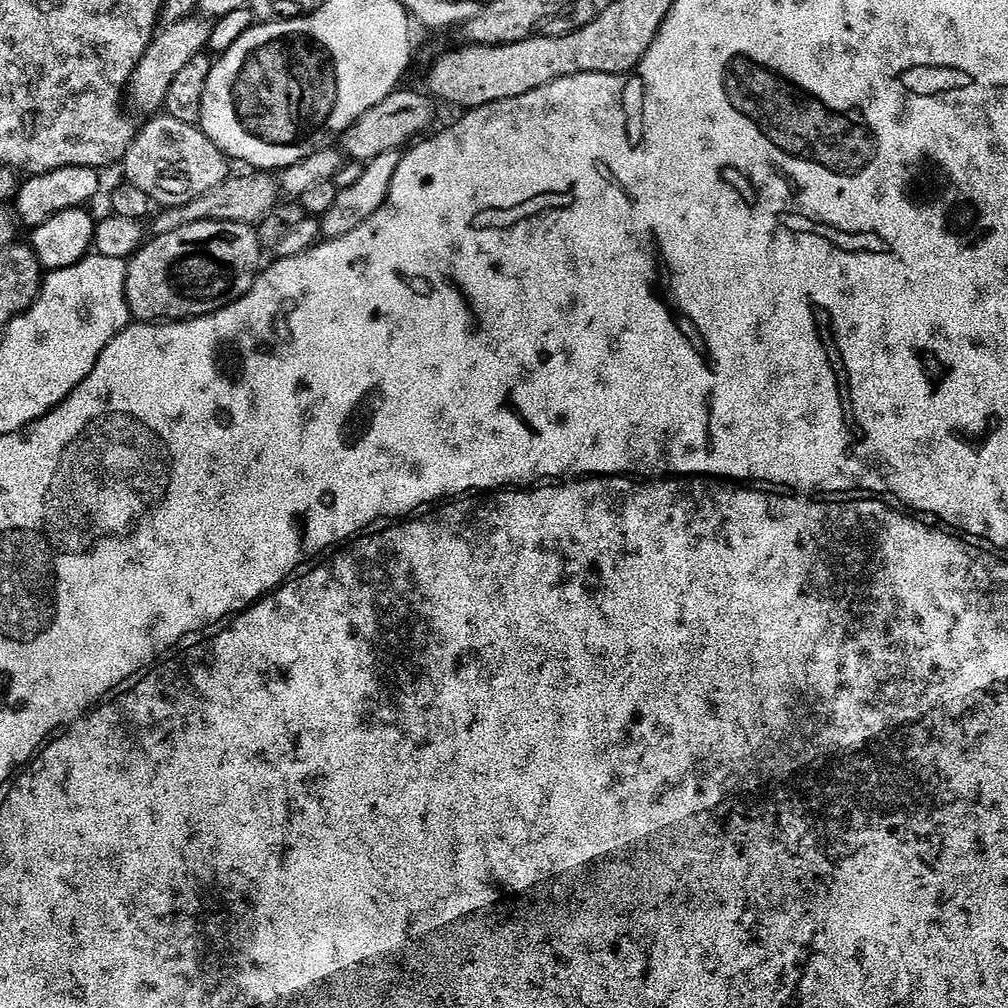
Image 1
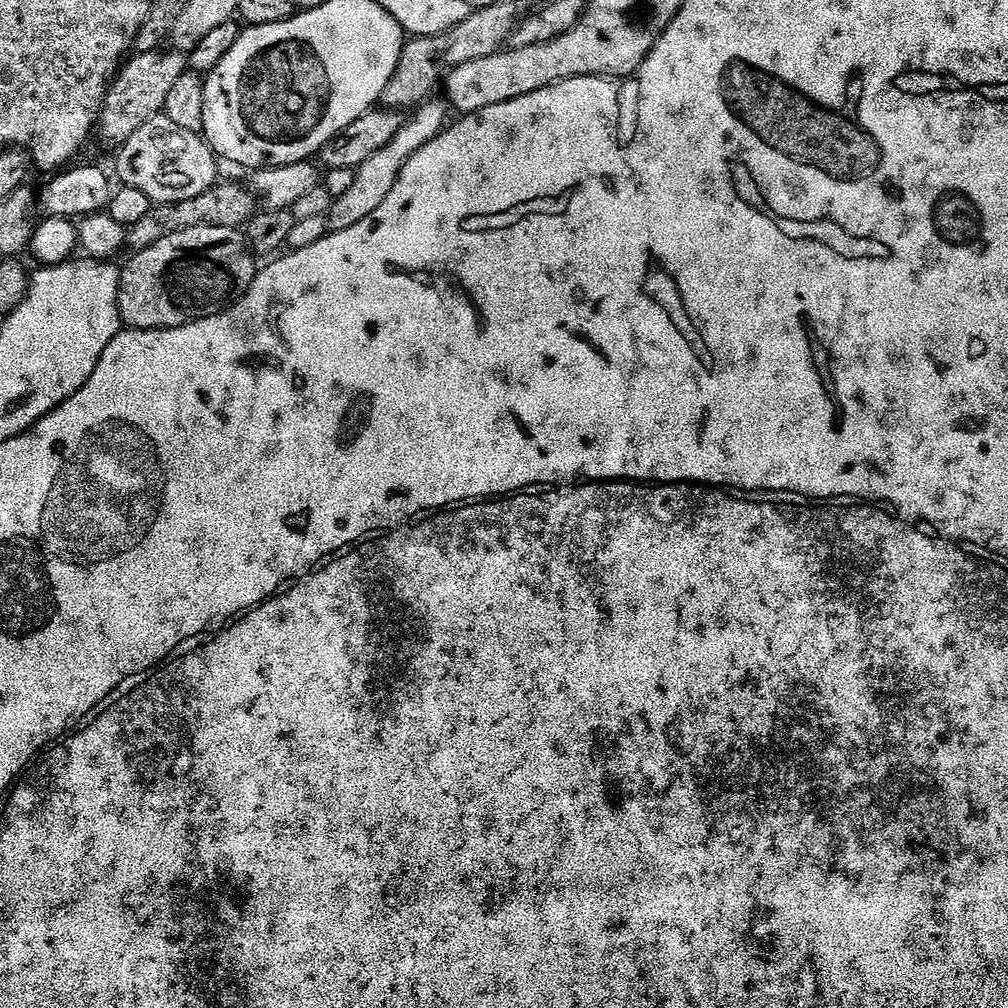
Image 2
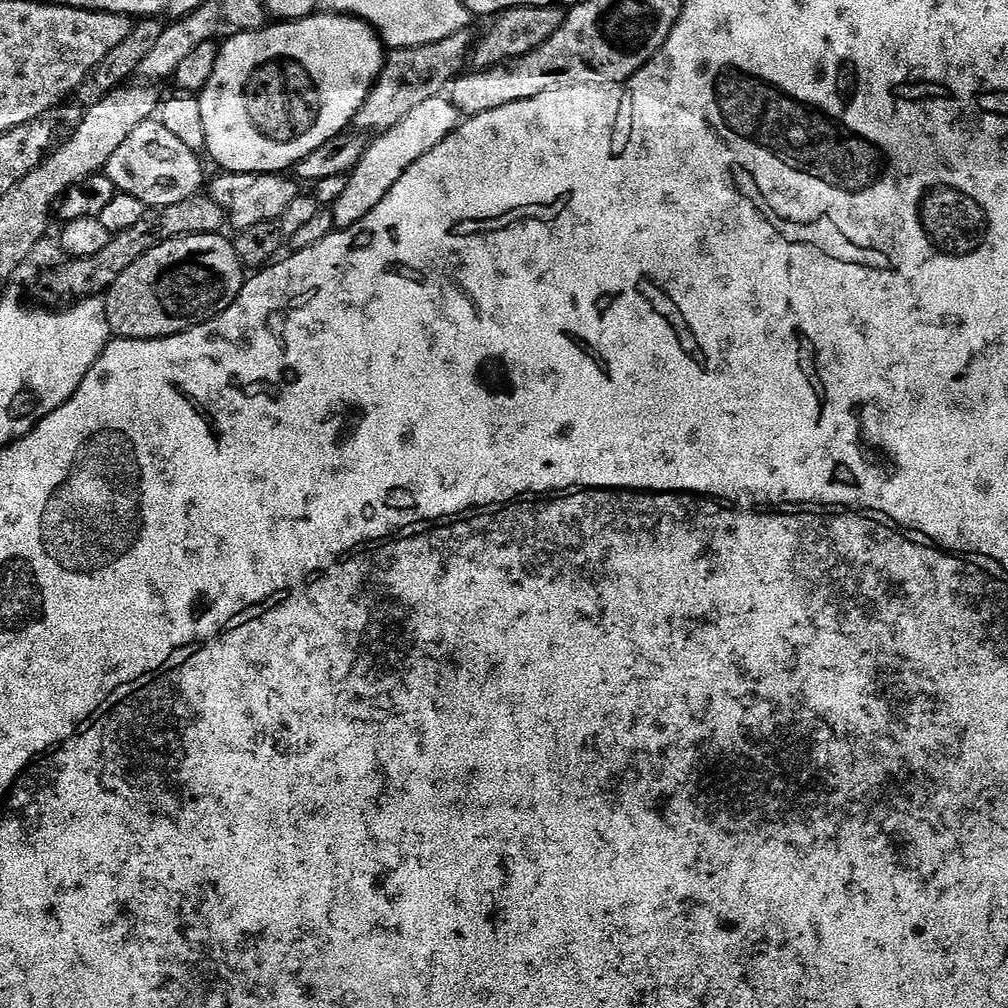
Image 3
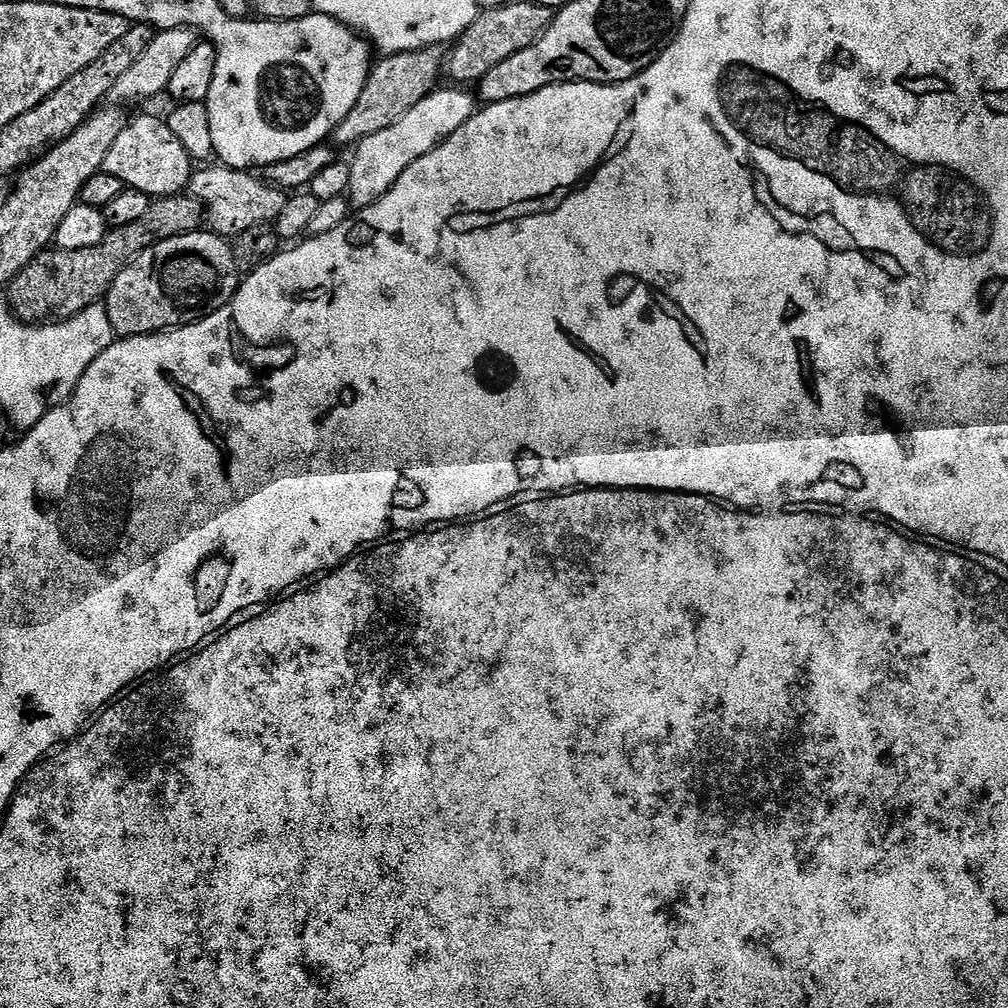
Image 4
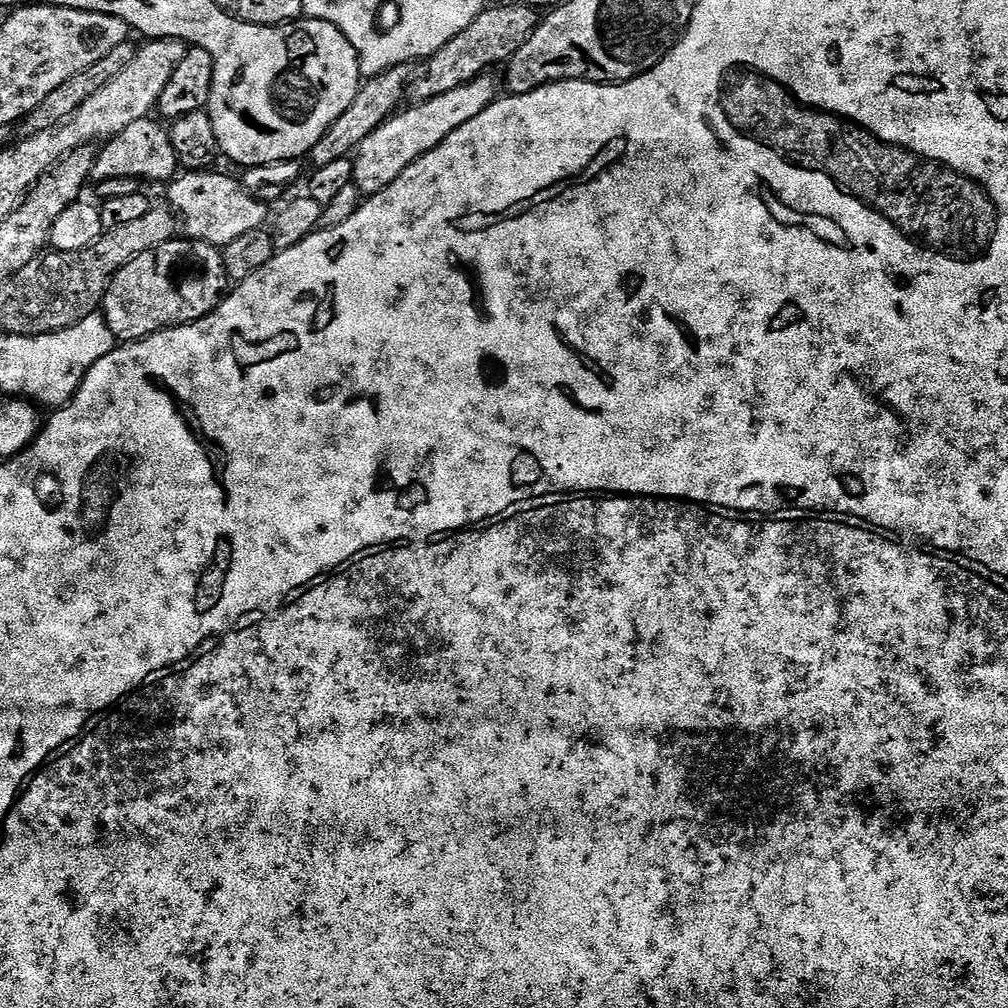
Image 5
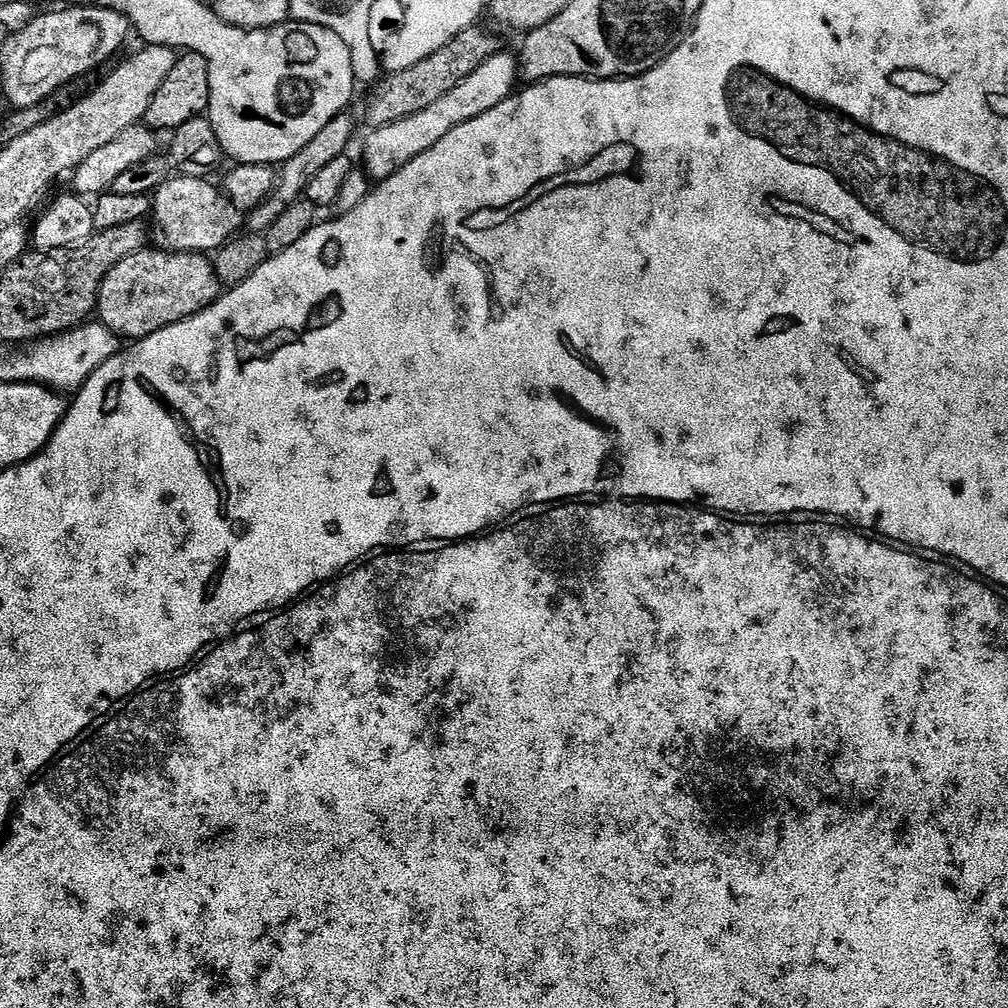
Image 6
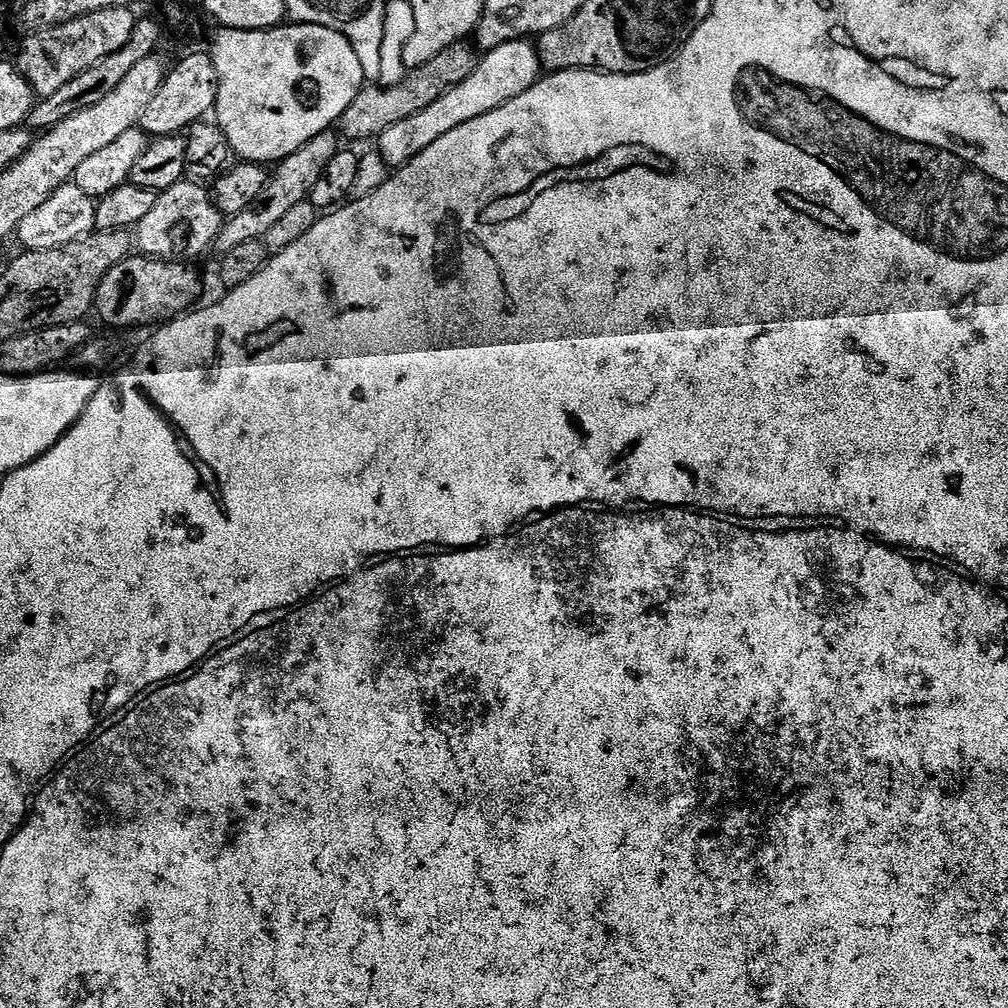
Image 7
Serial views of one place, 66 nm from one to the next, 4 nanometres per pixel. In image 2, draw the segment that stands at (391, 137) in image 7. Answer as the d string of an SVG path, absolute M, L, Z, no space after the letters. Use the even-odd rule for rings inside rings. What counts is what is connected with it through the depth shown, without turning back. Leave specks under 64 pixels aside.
M432 98L419 105L405 119L403 126L394 134L394 138L390 142L386 142L386 146L382 146L374 154L370 154L370 158L366 158L366 162L362 162L362 166L355 169L356 177L350 190L346 190L346 194L335 197L332 207L328 210L326 217L328 232L350 230L350 226L362 222L362 218L370 218L370 214L374 214L374 210L378 210L378 206L382 206L386 194L390 194L390 190L394 190L394 182L398 182L410 157L418 150L422 150L422 146L426 146L426 142L430 142L436 135L444 131L446 121L449 119L449 117L447 118L449 109L443 103L441 104L436 101L436 98Z

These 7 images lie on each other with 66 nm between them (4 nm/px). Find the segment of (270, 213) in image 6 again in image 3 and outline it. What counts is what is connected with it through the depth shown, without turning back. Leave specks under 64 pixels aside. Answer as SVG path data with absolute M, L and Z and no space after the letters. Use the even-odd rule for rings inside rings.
M471 31L455 32L450 38L442 38L438 42L419 44L413 48L398 48L387 53L384 69L376 83L368 91L366 102L358 110L354 124L357 129L372 131L379 134L390 130L390 126L398 126L410 110L414 110L426 98L434 98L441 95L456 79L458 70L466 64L466 57L474 44L474 36Z

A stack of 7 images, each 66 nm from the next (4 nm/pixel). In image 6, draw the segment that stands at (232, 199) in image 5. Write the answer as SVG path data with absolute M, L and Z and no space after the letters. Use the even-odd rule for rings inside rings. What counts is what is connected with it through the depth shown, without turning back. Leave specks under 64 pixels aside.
M183 174L173 175L164 181L156 189L152 196L152 210L150 221L150 240L152 240L157 249L166 252L198 252L201 254L212 254L221 249L228 241L241 231L242 213L228 201L219 187L211 184L211 179L201 178L199 176L185 176Z

